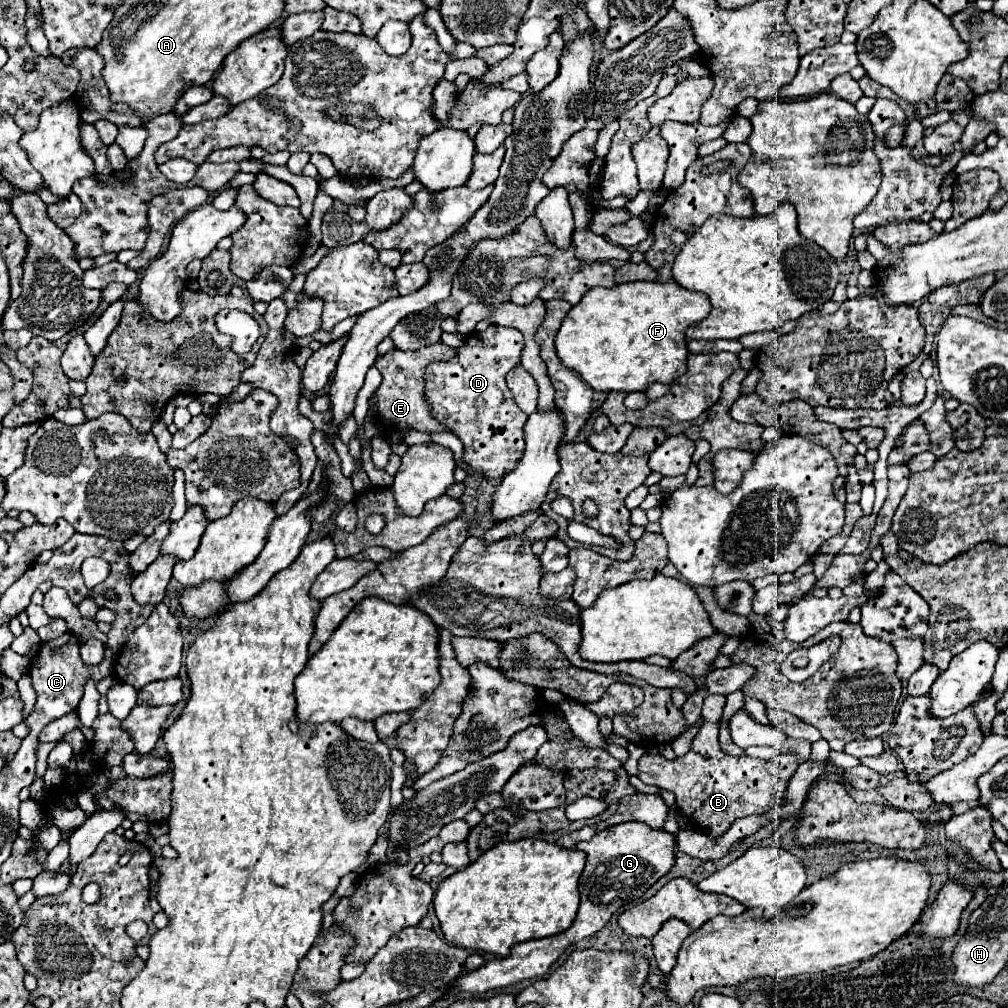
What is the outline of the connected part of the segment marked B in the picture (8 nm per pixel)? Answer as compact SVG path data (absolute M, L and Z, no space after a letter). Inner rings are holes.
M708 716L696 734L690 752L682 758L666 760L662 756L644 754L638 760L638 778L644 784L670 790L676 796L682 818L712 838L720 838L738 818L778 808L782 796L786 796L786 784L796 772L796 756L792 754L782 752L768 762L750 756L734 758L724 754L718 744L718 722L720 718Z

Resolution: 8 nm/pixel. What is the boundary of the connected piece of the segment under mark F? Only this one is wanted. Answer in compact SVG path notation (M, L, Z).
M626 282L614 288L594 288L582 296L582 300L566 314L558 336L556 354L562 364L574 370L588 386L602 392L642 392L648 384L672 384L686 374L686 328L704 320L710 314L710 300L702 292L692 292L668 282Z

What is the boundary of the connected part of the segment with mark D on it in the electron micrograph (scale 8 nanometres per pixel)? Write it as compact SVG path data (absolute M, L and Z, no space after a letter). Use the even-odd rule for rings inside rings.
M492 324L484 332L468 334L464 344L456 350L454 360L440 360L436 364L426 366L426 400L430 404L432 416L452 430L464 444L462 462L466 462L470 468L480 472L484 478L498 480L506 472L514 470L514 464L518 464L518 456L524 448L524 422L526 414L514 404L514 398L506 386L506 374L520 364L520 354L524 348L522 334L514 328Z

